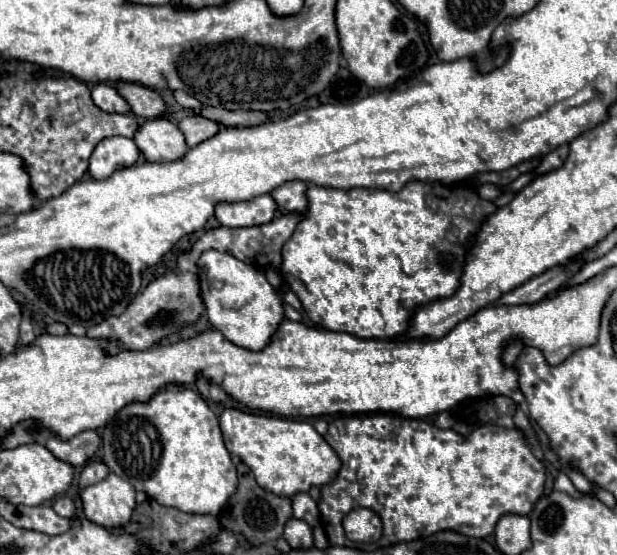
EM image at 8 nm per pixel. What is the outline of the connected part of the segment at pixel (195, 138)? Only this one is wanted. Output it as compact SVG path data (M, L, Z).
M186 117L178 123L178 129L186 137L186 145L198 145L200 141L206 141L208 137L214 137L220 131L220 125L212 125L212 121L204 121L202 117Z

